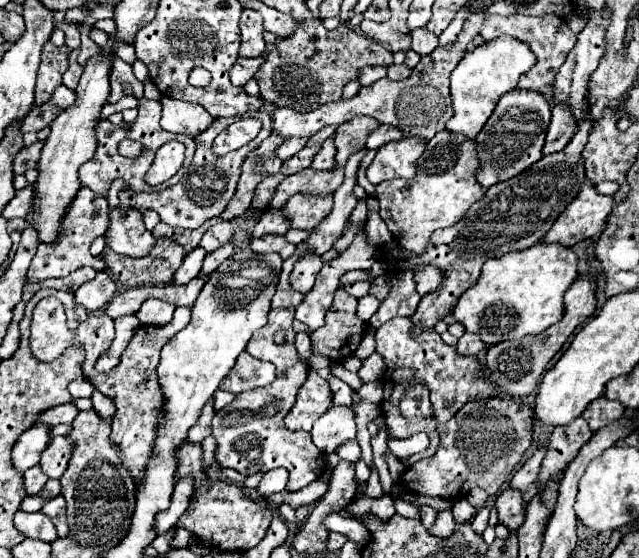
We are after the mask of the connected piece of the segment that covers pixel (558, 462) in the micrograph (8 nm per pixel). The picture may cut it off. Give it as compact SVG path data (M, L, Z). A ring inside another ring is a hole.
M579 416L575 422L569 422L567 426L555 426L549 444L547 454L543 458L543 472L539 478L539 492L543 490L545 482L549 482L559 470L563 470L579 452L581 446L593 436L587 422Z

